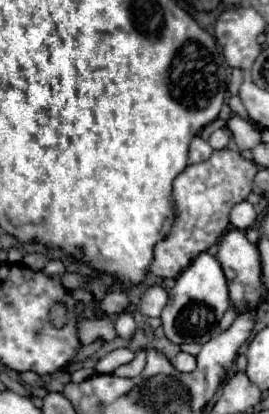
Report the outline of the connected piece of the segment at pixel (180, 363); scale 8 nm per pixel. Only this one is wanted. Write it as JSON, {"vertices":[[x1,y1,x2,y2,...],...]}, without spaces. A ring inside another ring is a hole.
{"vertices":[[178,352,172,360,174,368,180,370,180,372,192,372,196,368,196,358,192,354,186,354,186,352]]}

